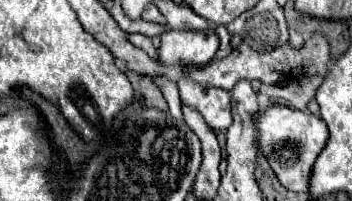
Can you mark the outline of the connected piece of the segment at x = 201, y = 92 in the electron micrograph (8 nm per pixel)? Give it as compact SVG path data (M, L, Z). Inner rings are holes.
M180 81L178 89L182 103L196 109L214 131L226 131L232 125L228 91L194 85L192 81Z

